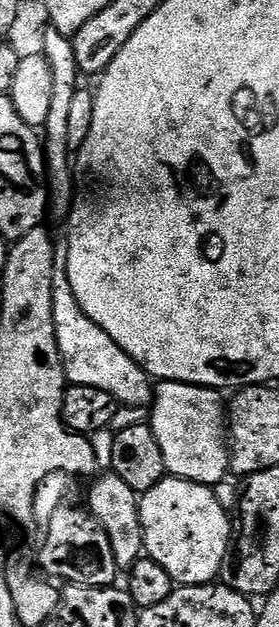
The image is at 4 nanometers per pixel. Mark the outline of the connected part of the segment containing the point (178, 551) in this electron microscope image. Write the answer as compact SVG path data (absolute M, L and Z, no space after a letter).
M166 477L154 485L154 489L143 492L139 496L140 524L144 534L144 550L147 558L158 561L166 573L170 573L173 584L181 587L193 587L194 585L206 585L217 582L220 570L224 564L224 558L228 555L228 548L232 546L234 523L224 512L220 504L217 492L211 487L204 487L194 481Z

